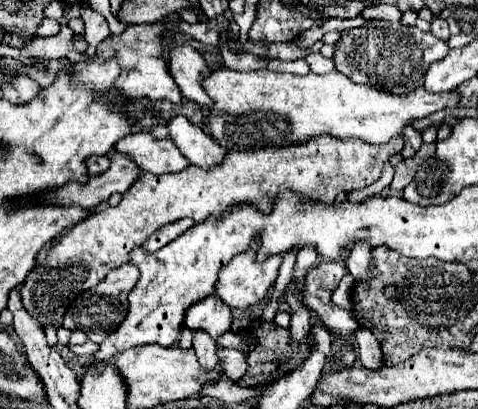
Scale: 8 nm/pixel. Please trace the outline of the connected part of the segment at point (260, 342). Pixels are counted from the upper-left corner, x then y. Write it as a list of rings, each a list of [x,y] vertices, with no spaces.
[[[256,319],[252,321],[246,331],[252,331],[256,335],[256,343],[254,349],[246,353],[246,361],[248,361],[248,371],[246,375],[236,381],[242,387],[260,387],[260,385],[270,385],[274,381],[278,381],[280,377],[288,375],[290,371],[298,369],[310,355],[310,347],[312,347],[312,339],[304,337],[304,341],[292,341],[290,331],[278,327],[274,321],[264,321],[264,319]]]

